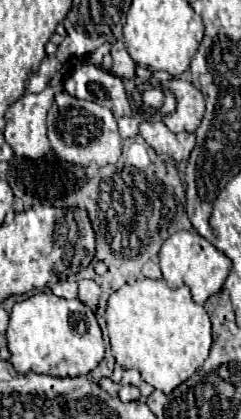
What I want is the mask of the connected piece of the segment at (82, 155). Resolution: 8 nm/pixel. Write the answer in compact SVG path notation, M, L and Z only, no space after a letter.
M58 92L54 98L54 104L48 112L48 138L54 152L62 160L80 166L86 166L88 162L98 166L116 164L122 154L122 136L112 112L96 102L78 100L68 92Z

